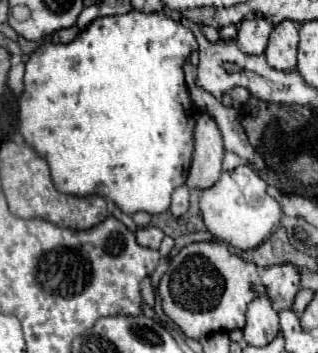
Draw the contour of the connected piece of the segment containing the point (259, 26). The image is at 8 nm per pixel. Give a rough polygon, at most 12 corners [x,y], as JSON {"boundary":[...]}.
{"boundary":[[243,20],[235,42],[259,56],[267,48],[271,20]]}

